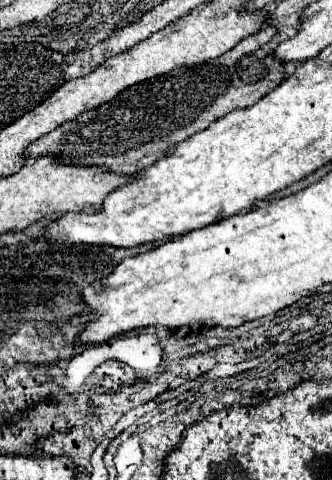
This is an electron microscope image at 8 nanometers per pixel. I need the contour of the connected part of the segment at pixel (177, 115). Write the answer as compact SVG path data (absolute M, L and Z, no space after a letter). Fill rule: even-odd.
M267 26L261 32L241 40L235 48L219 58L197 66L177 68L161 78L131 86L113 98L113 102L107 102L105 106L99 106L73 122L65 122L49 136L43 136L31 144L29 156L37 158L41 154L55 154L63 156L63 162L71 166L99 166L117 174L133 176L161 160L163 154L175 144L187 140L195 132L205 130L211 122L219 120L231 110L249 108L265 94L275 90L285 80L285 64L275 56L255 56L255 50L259 50L275 34L277 28ZM241 56L243 80L237 72L237 62Z

